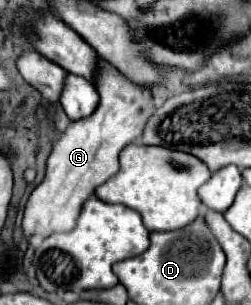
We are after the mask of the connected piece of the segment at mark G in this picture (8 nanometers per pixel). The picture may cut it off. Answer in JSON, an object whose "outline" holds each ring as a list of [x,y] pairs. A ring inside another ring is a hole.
{"outline":[[[103,58],[99,60],[99,66],[103,66],[103,74],[99,74],[99,78],[95,78],[95,88],[99,90],[99,106],[95,108],[95,114],[91,114],[91,118],[81,118],[79,122],[71,122],[67,126],[67,130],[61,134],[61,138],[55,142],[51,156],[47,158],[47,172],[43,182],[31,192],[27,204],[25,204],[25,216],[23,216],[23,236],[31,238],[31,236],[51,236],[55,232],[67,232],[73,230],[77,216],[85,204],[85,200],[95,192],[95,188],[103,182],[107,182],[117,170],[119,170],[119,152],[135,142],[137,138],[141,138],[143,128],[147,124],[147,120],[151,118],[151,114],[155,112],[155,104],[153,104],[153,96],[147,88],[141,88],[133,82],[129,82],[115,66],[107,64]]]}

